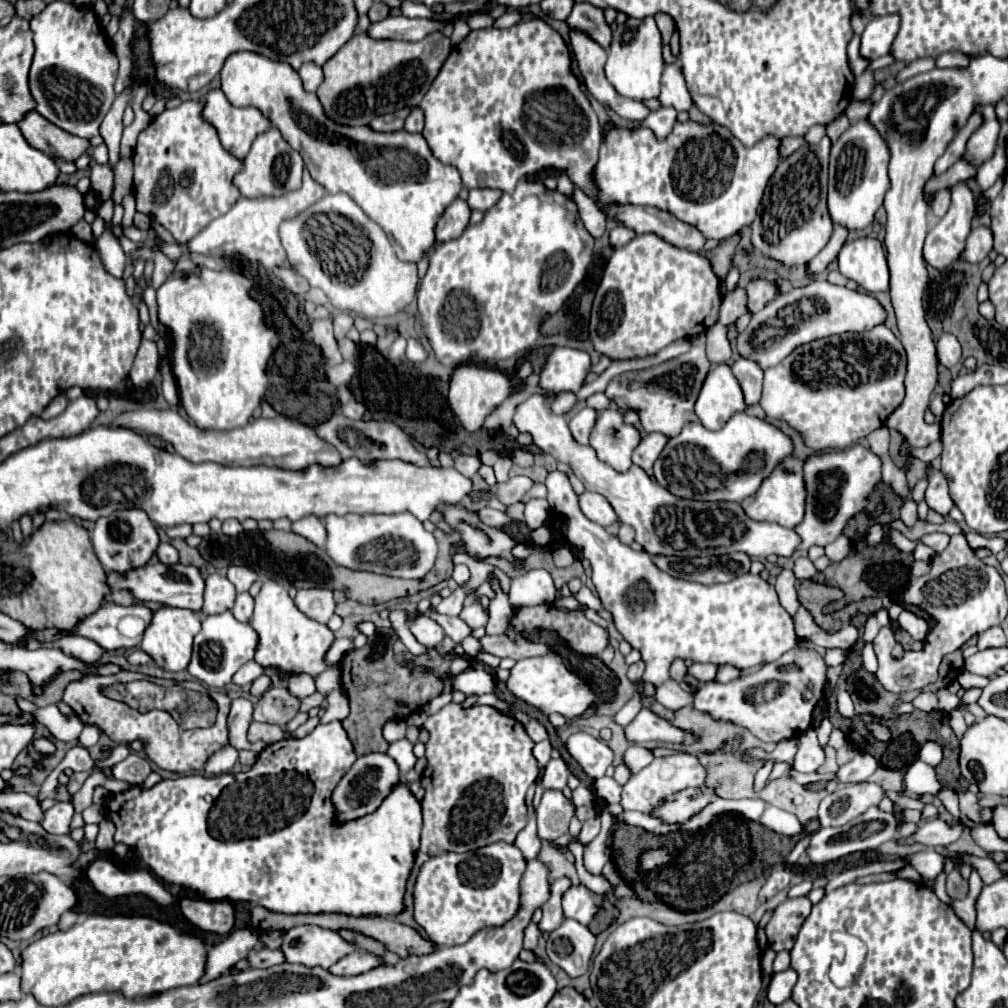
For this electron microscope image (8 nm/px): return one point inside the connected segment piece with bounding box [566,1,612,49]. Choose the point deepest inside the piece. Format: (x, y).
(586, 18)

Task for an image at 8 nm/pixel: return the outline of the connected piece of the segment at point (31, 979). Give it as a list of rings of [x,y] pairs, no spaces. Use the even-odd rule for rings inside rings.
[[[88,915],[82,923],[72,925],[68,931],[50,933],[22,951],[22,993],[36,997],[40,1005],[60,1007],[86,993],[118,991],[120,995],[146,997],[176,987],[196,985],[204,975],[206,947],[198,937],[178,935],[168,923],[160,923],[150,917],[106,917]]]

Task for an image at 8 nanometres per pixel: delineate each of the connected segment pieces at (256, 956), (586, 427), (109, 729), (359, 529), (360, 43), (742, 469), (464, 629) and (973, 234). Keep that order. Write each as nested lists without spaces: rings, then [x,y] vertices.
[[[254,947],[248,955],[248,961],[250,961],[250,967],[258,967],[258,969],[264,969],[264,967],[272,967],[272,965],[280,965],[284,963],[284,955],[280,949],[272,951],[268,947]]]
[[[584,407],[580,411],[576,411],[570,419],[568,419],[568,425],[570,425],[570,431],[574,435],[574,439],[578,443],[588,443],[590,441],[590,433],[592,433],[592,425],[596,423],[596,409],[592,407]]]
[[[121,670],[116,675],[101,676],[88,674],[84,681],[74,681],[66,687],[64,691],[64,703],[72,707],[72,711],[80,717],[82,723],[86,725],[96,725],[104,735],[108,735],[116,743],[132,743],[132,741],[142,741],[144,743],[144,753],[146,757],[156,763],[158,769],[172,771],[172,773],[190,773],[190,771],[200,771],[204,769],[206,759],[216,753],[220,747],[228,745],[228,729],[226,729],[226,717],[230,711],[230,699],[226,693],[220,691],[210,691],[210,697],[218,705],[218,715],[216,723],[208,729],[192,729],[192,731],[182,731],[178,723],[170,717],[166,711],[148,711],[148,713],[138,713],[136,709],[130,709],[126,703],[112,701],[100,693],[102,687],[113,683],[131,682],[136,680],[147,680],[150,682],[161,682],[160,678],[151,677],[143,673]]]
[[[410,513],[398,515],[326,515],[326,553],[340,567],[352,571],[370,571],[378,575],[402,577],[402,579],[422,579],[438,557],[438,545],[432,533],[428,533],[422,523]]]
[[[440,31],[430,33],[416,43],[392,39],[374,41],[368,35],[358,33],[322,67],[324,83],[318,87],[316,95],[324,105],[326,115],[336,123],[350,127],[368,125],[374,115],[402,107],[418,107],[450,51],[450,39]]]
[[[736,413],[720,431],[708,431],[700,423],[684,425],[682,433],[666,443],[658,461],[654,463],[654,477],[662,489],[668,489],[672,495],[694,501],[734,501],[740,503],[744,497],[750,497],[758,491],[762,479],[766,479],[772,469],[784,459],[792,455],[790,439],[770,425],[768,421],[760,421],[746,413]]]
[[[430,611],[430,617],[444,629],[444,633],[452,639],[452,641],[456,641],[456,643],[460,643],[464,637],[468,637],[470,633],[472,633],[472,629],[460,619],[460,617],[450,617],[450,615],[442,615],[442,613],[438,613],[438,611]]]
[[[976,227],[970,231],[966,239],[966,249],[962,253],[962,259],[968,263],[980,263],[988,257],[988,253],[994,247],[994,237],[990,227]]]

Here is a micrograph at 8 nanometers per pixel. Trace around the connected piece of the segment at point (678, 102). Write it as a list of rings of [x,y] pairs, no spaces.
[[[666,65],[666,71],[662,75],[660,103],[664,107],[674,107],[676,111],[690,111],[692,107],[692,97],[678,65]]]

